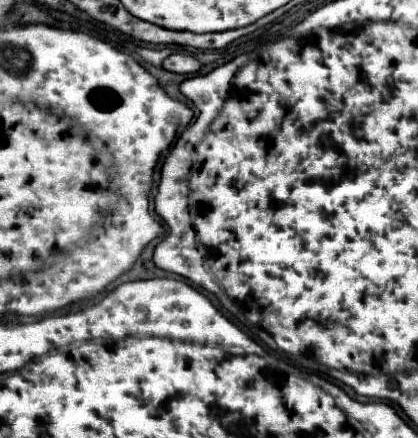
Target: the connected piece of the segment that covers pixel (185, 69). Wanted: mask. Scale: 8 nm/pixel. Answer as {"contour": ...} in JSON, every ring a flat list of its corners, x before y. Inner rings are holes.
{"contour":[[176,53,176,55,170,55,166,61,164,61,164,69,172,71,172,73,182,73,182,75,188,75,188,73,196,73,200,71,202,63,198,59,194,59,192,55,184,55,184,53]]}

